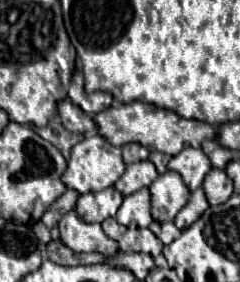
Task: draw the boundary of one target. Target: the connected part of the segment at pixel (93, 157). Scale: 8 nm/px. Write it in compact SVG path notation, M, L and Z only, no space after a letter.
M95 133L91 137L85 137L71 149L71 157L67 161L67 169L61 175L61 181L75 189L77 193L89 193L89 191L101 191L111 187L125 171L125 163L121 159L121 147L111 145L103 135Z

